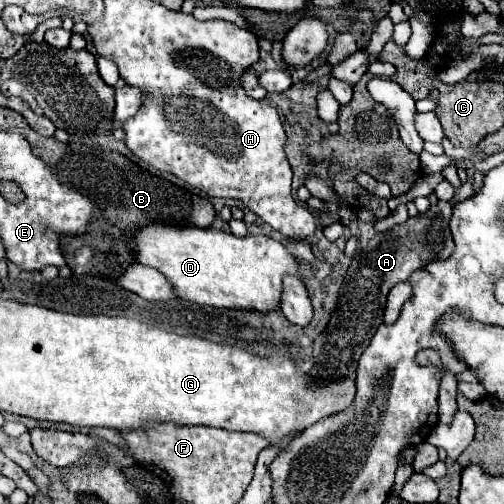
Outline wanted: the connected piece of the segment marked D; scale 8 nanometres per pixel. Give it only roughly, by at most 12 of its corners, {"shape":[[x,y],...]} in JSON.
{"shape":[[145,226],[131,242],[183,300],[275,312],[315,266],[265,234]]}

